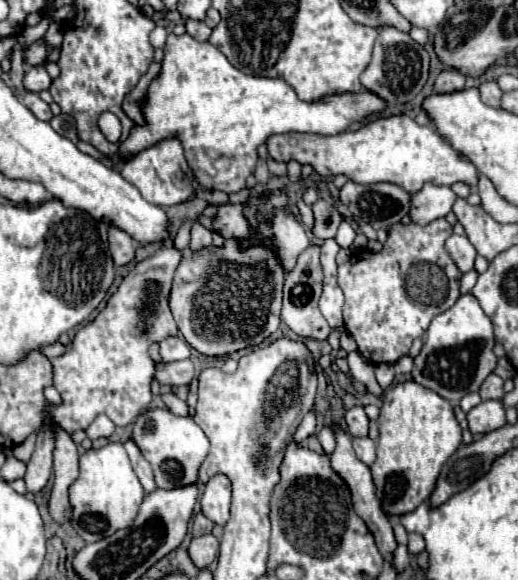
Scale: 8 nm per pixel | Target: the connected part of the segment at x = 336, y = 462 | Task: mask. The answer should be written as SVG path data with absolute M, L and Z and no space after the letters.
M334 421L330 423L330 427L334 429L334 437L336 437L336 447L330 453L330 465L332 469L346 481L350 493L352 493L352 505L354 511L364 519L364 523L368 525L368 529L374 535L374 541L380 549L380 553L384 555L384 559L392 559L392 551L396 549L396 539L394 539L394 531L392 531L392 521L386 521L386 513L382 513L382 507L378 505L378 497L374 493L374 481L370 477L370 467L364 465L362 461L358 461L354 449L352 449L352 437Z

